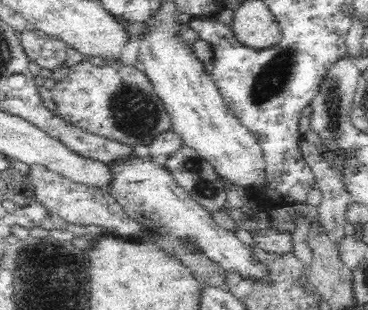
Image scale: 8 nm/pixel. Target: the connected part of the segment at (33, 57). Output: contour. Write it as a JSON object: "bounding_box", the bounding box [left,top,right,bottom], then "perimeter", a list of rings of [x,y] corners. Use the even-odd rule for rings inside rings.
{"bounding_box":[21,30,69,71],"perimeter":[[[24,30],[21,32],[21,44],[29,61],[33,61],[41,68],[54,71],[67,61],[66,51],[69,45],[42,31]]]}

